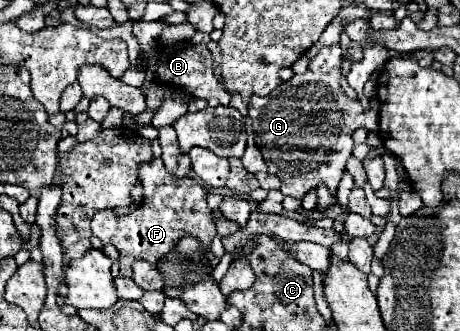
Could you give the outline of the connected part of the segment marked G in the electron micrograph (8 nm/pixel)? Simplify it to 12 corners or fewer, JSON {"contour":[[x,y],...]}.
{"contour":[[341,47],[249,99],[281,193],[337,195],[353,131],[377,131],[341,89]]}

